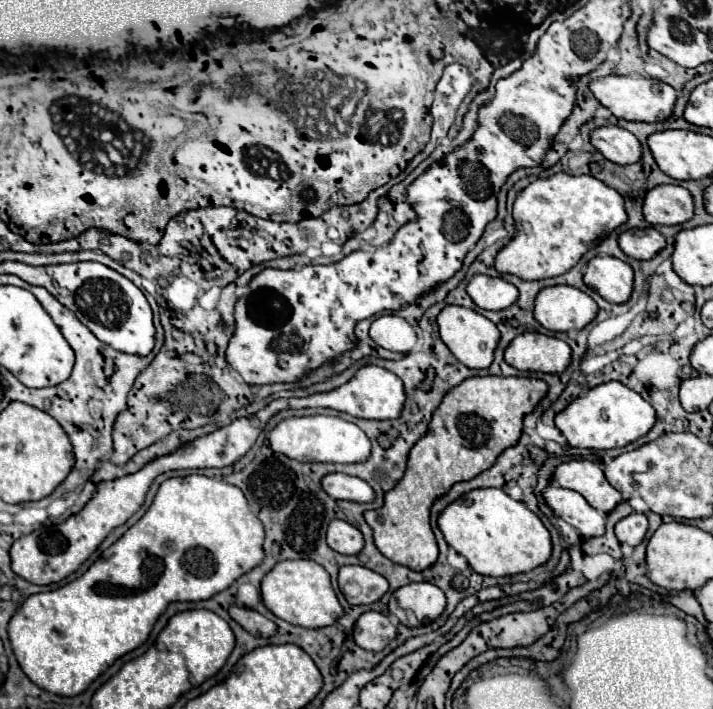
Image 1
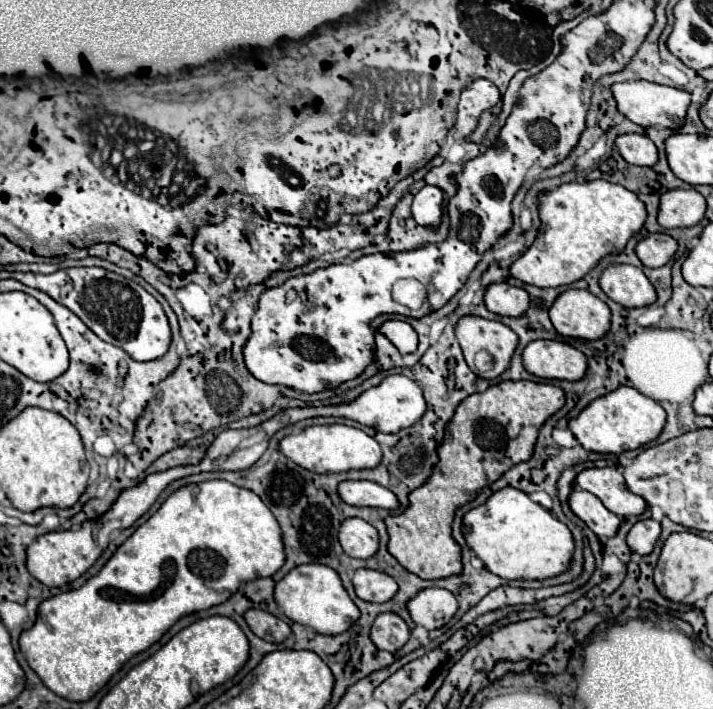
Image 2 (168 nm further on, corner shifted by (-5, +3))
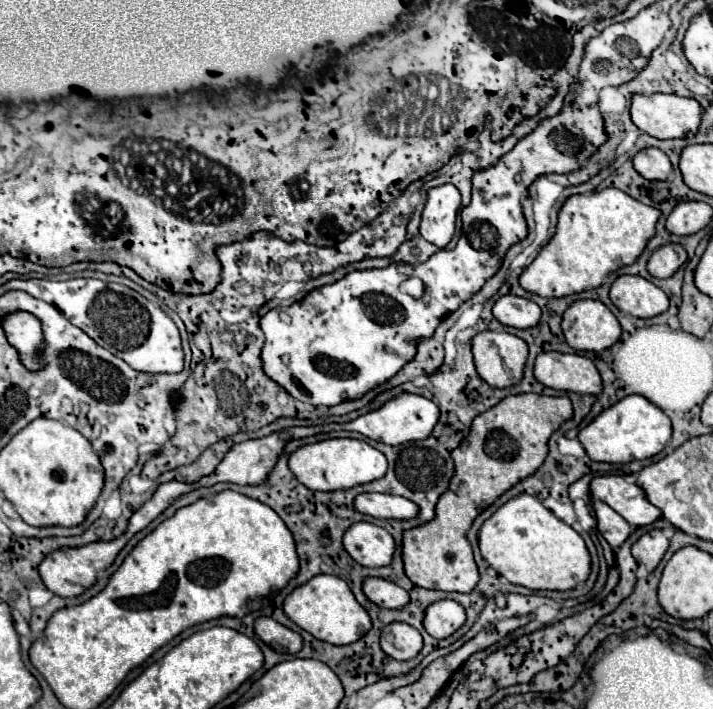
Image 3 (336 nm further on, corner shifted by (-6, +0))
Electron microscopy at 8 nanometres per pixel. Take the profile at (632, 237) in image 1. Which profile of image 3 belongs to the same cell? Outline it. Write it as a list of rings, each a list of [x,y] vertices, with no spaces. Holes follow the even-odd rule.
[[[665,244],[653,250],[647,262],[647,270],[655,278],[669,278],[687,260],[687,252],[681,244]]]

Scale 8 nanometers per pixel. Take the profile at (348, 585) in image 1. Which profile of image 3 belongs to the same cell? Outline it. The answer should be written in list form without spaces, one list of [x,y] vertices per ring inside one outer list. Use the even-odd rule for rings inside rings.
[[[365,578],[363,592],[379,608],[403,608],[409,602],[409,594],[401,586],[383,578]]]

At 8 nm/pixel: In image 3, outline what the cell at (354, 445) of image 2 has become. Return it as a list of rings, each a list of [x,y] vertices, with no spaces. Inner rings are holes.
[[[327,438],[315,444],[305,444],[297,448],[289,456],[289,468],[305,484],[313,490],[339,490],[339,488],[353,488],[357,484],[365,484],[385,476],[387,458],[373,446],[357,438]]]

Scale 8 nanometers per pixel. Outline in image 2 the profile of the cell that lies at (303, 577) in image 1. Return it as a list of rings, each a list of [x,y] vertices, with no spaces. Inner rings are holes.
[[[298,565],[274,589],[274,599],[284,615],[304,627],[312,627],[324,635],[340,635],[360,617],[358,607],[346,593],[338,573],[326,565]]]

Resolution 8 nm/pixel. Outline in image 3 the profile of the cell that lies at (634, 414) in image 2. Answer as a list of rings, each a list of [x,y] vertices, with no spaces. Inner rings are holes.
[[[631,394],[619,400],[617,404],[605,408],[599,416],[593,418],[589,426],[579,432],[579,442],[583,444],[587,456],[595,462],[613,462],[623,464],[631,460],[645,460],[659,454],[665,442],[671,438],[671,420],[657,408],[653,402],[643,396]]]

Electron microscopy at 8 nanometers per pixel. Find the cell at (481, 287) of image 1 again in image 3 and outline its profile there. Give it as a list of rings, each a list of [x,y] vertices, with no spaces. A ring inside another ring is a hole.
[[[501,296],[493,306],[493,316],[513,328],[531,328],[541,318],[541,310],[533,300],[521,296]]]

